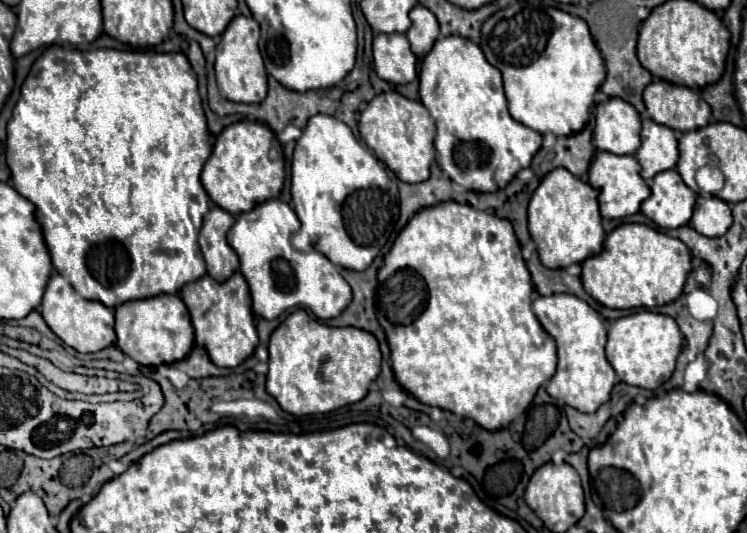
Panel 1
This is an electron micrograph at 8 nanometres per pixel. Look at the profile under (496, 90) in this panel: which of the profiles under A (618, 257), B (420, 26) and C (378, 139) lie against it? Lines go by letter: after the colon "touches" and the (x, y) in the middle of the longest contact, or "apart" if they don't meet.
A: apart
B: touches (430, 49)
C: touches (434, 124)

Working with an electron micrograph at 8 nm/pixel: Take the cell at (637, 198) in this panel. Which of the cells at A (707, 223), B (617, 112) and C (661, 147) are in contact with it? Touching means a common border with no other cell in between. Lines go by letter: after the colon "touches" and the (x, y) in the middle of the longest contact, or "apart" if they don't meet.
A: apart
B: touches (614, 153)
C: touches (641, 169)

